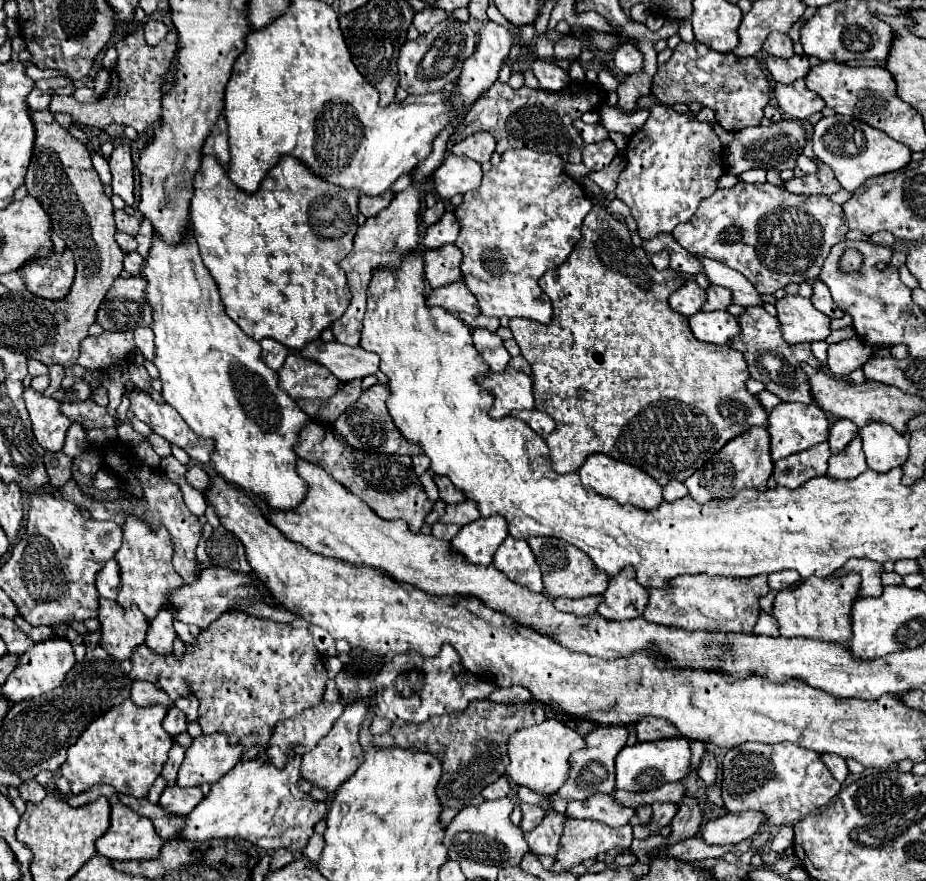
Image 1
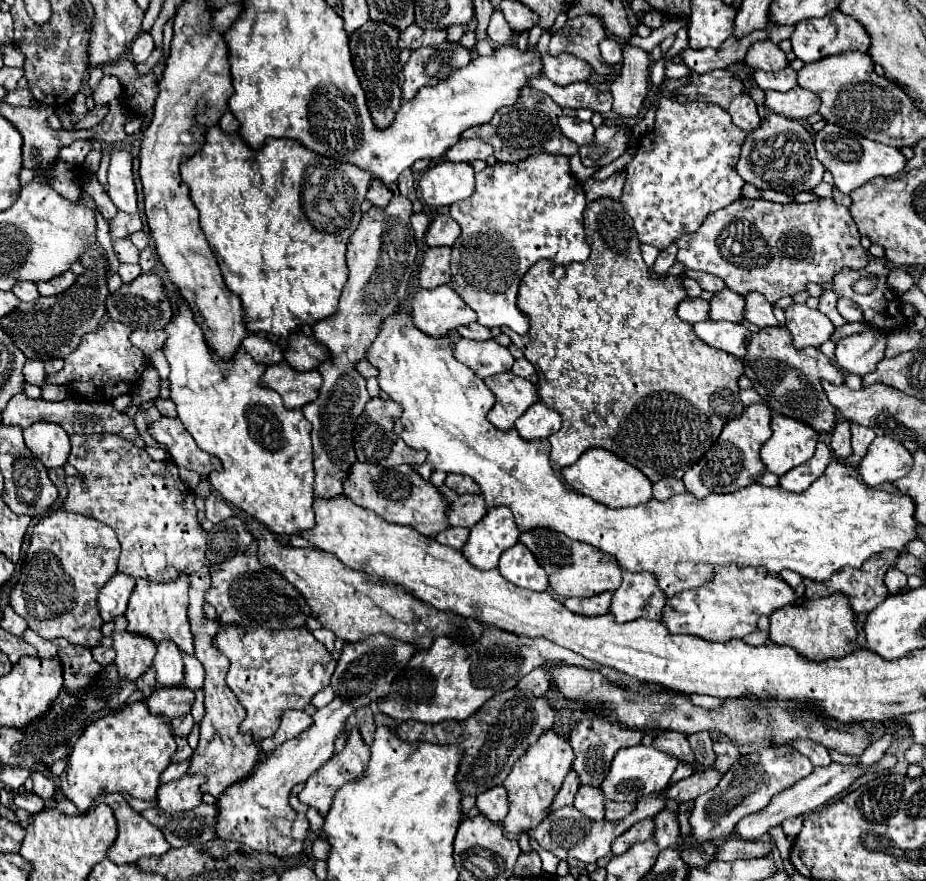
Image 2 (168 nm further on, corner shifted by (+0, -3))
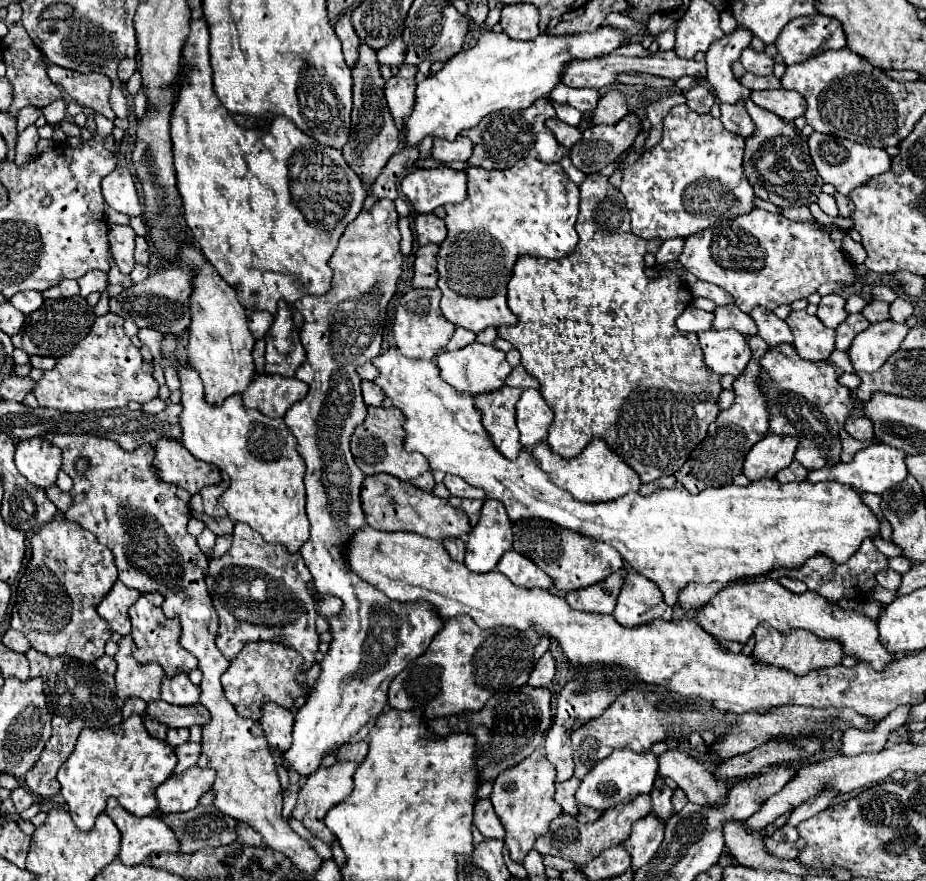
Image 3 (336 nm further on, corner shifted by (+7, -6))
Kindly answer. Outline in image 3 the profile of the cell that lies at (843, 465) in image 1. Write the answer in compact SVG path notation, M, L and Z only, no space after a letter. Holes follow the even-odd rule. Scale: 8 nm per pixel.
M850 416L846 420L846 426L844 430L856 438L856 440L872 440L874 438L874 430L872 430L872 424L866 416Z

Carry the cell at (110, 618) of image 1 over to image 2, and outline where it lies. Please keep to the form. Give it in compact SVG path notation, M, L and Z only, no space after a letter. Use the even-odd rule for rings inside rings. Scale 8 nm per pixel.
M115 617L113 619L115 629L113 629L113 649L115 649L115 665L119 669L119 675L127 681L139 679L141 673L151 665L155 647L149 637L137 637L137 633L127 631L127 619Z

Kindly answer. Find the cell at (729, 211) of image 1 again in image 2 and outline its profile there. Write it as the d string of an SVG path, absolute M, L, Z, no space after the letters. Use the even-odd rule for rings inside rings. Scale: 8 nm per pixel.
M739 197L725 209L711 213L695 233L679 237L675 243L679 247L677 261L689 269L705 271L721 277L725 285L745 295L749 291L759 291L769 303L779 301L785 295L795 295L805 289L807 283L829 283L835 273L843 267L861 269L869 261L867 251L859 243L859 231L849 215L849 209L837 205L831 197L817 199L809 203L771 203L765 199Z

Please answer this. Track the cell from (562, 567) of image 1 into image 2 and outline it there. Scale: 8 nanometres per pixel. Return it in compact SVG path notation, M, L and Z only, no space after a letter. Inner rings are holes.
M533 529L529 533L521 533L519 541L529 547L529 551L535 555L537 563L545 569L551 591L559 599L593 597L593 595L599 595L605 591L613 593L617 589L617 585L621 585L623 571L615 565L615 561L609 555L593 549L591 545L577 543L577 541L567 539L565 535L549 531L549 529Z

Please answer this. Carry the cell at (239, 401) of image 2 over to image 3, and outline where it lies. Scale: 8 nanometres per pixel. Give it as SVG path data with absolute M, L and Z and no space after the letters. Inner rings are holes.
M188 364L178 366L182 382L182 414L184 446L202 462L222 468L230 476L230 486L218 498L232 522L244 522L266 542L282 544L296 554L310 536L304 494L304 462L296 450L296 438L282 418L268 418L258 410L242 406L240 396L230 396L220 406L204 400L202 380Z

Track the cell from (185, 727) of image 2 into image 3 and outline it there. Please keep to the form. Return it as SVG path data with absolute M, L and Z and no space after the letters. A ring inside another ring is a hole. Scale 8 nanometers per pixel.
M168 728L168 734L166 734L166 742L172 744L172 746L180 746L184 742L188 742L188 730L186 728Z

